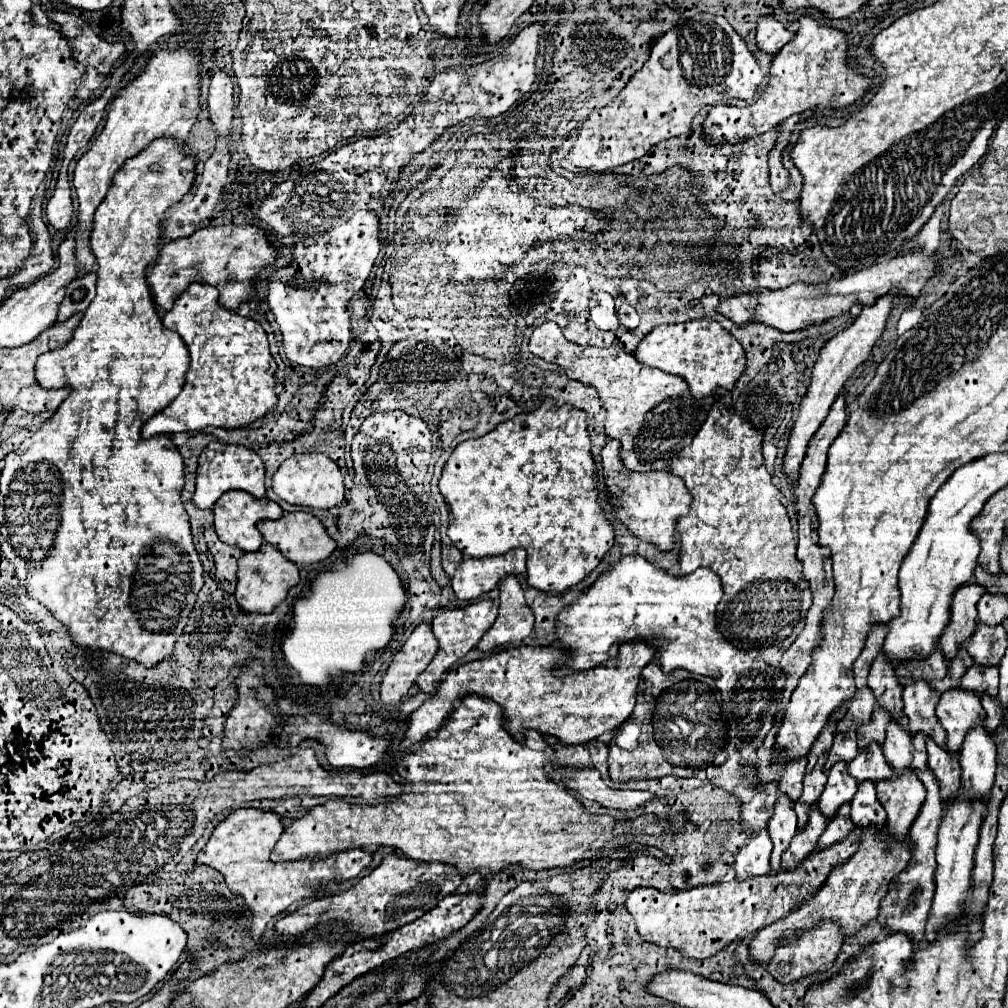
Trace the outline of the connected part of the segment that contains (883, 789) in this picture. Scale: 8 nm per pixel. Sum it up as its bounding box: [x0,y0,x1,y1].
[877,773,925,839]

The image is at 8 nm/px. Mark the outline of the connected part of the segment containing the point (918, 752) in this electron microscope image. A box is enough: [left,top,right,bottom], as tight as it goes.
[883,719,927,773]

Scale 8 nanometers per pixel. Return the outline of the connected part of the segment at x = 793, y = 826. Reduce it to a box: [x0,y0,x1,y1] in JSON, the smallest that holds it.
[767,793,797,871]

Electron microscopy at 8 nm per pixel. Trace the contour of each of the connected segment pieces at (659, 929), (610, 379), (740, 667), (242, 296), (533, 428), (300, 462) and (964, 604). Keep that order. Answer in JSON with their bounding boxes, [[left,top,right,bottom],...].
[[625,829,865,959],[529,321,707,471],[557,555,781,763],[147,225,275,311],[439,399,613,593],[273,455,345,509],[939,583,985,659]]

